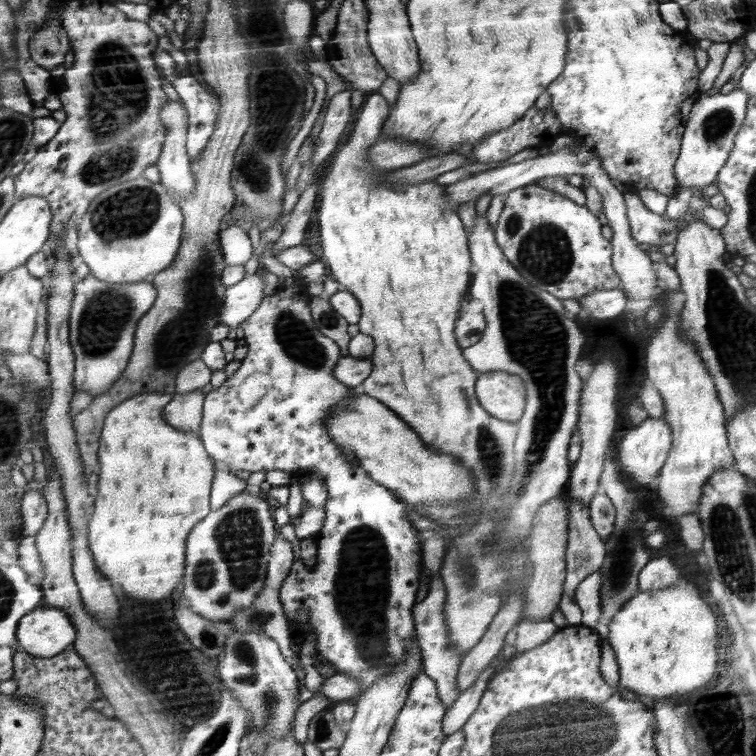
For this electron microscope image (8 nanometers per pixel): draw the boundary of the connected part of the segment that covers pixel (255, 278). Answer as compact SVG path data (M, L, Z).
M260 270L246 275L240 282L228 288L221 324L231 328L240 326L256 311L264 297Z

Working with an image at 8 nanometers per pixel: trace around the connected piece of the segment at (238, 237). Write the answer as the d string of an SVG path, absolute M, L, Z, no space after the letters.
M232 225L220 232L220 246L227 266L248 264L256 259L256 251L252 247L248 232L238 225Z

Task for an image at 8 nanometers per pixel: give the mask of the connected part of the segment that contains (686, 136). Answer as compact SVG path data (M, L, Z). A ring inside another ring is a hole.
M740 88L728 94L704 92L689 112L683 132L681 156L677 158L676 177L681 188L704 188L716 183L718 173L729 160L738 130L743 125L749 95Z

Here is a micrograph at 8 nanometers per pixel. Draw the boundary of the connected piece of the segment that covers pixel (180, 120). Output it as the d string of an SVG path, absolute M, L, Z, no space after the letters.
M170 99L162 108L162 121L168 127L164 150L156 162L159 182L177 194L177 198L191 195L195 189L195 178L191 171L192 160L188 156L186 143L188 113L185 107Z

